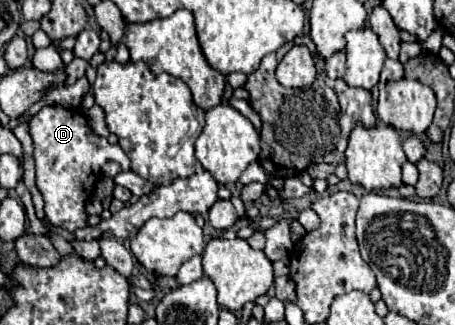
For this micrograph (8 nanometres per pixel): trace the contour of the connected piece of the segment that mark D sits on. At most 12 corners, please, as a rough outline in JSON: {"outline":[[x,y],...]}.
{"outline":[[78,110],[34,118],[36,186],[52,226],[86,226],[106,161],[130,170],[119,144]]}

